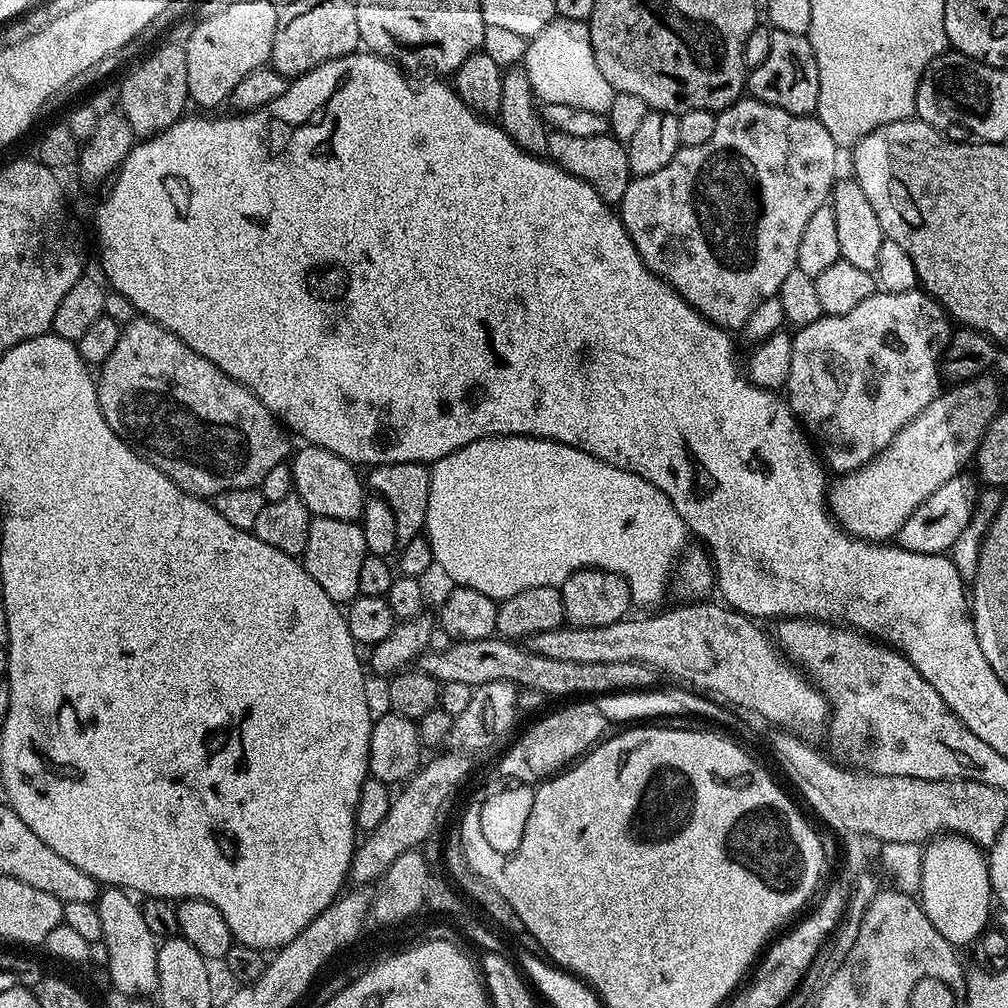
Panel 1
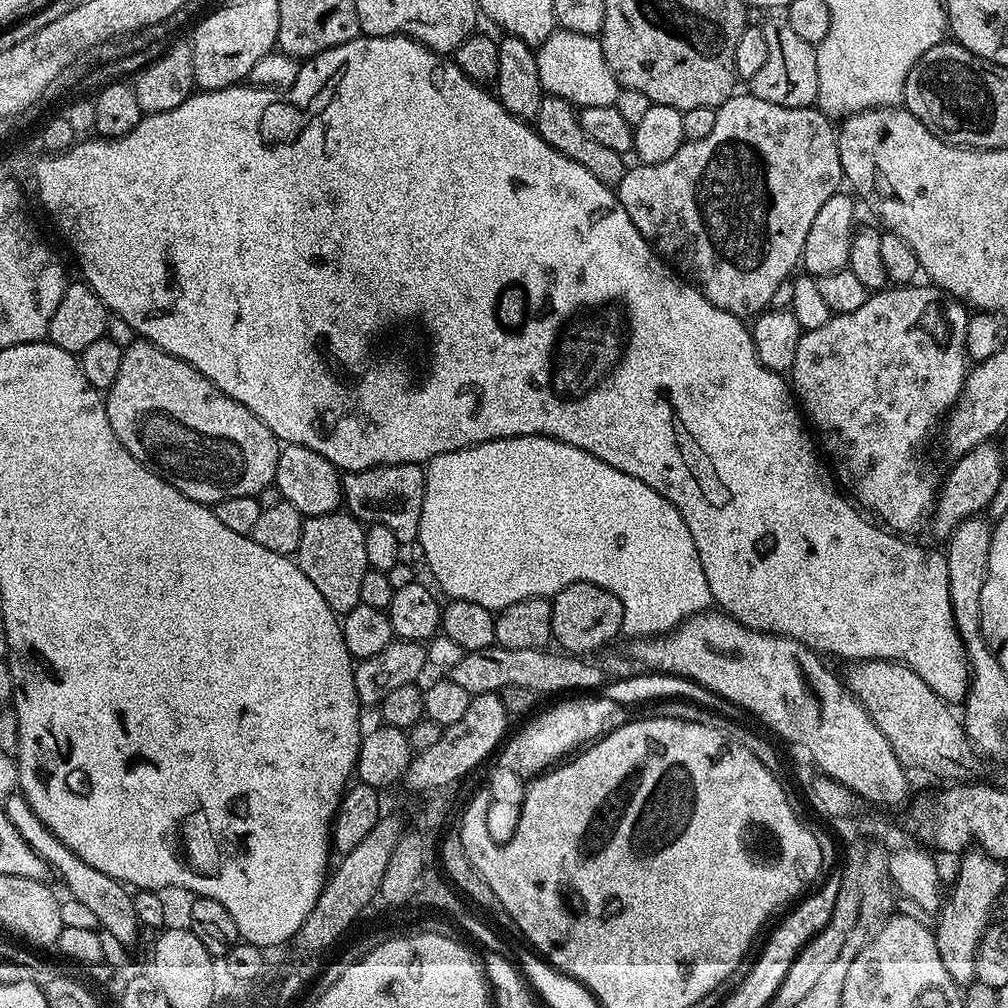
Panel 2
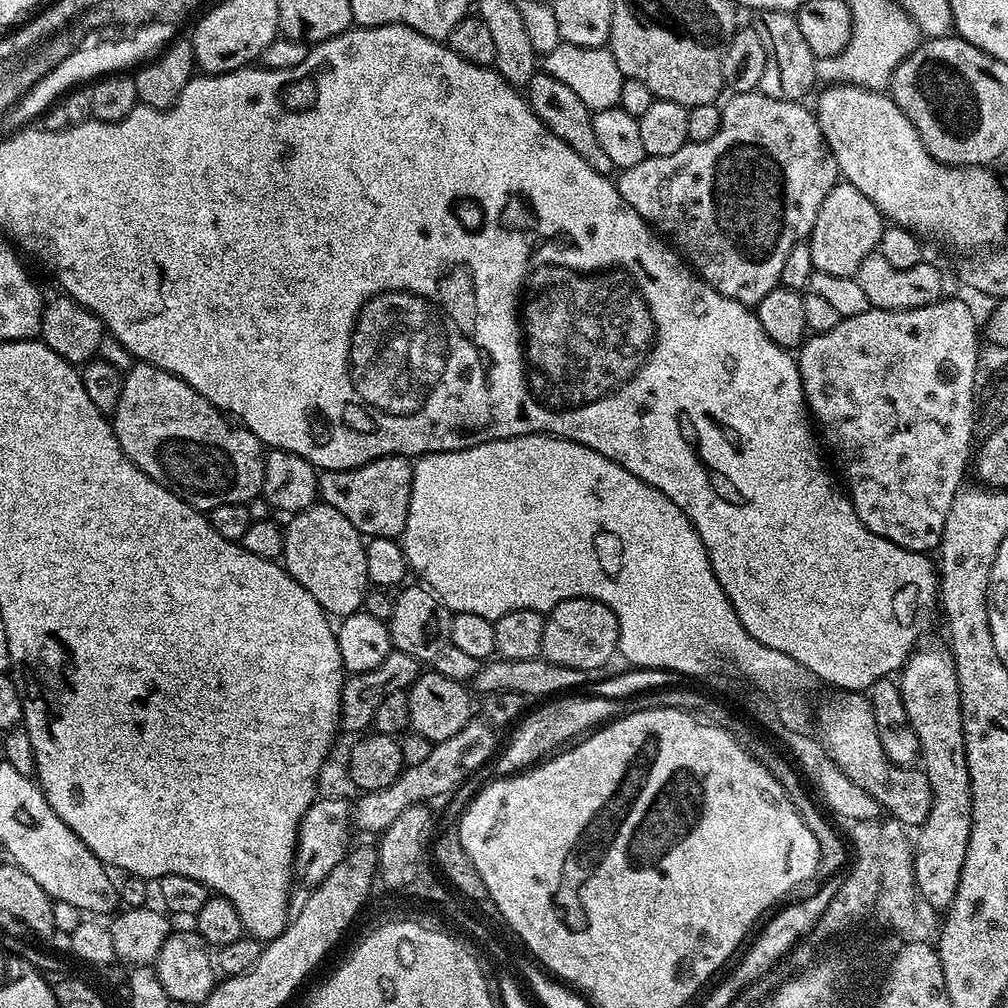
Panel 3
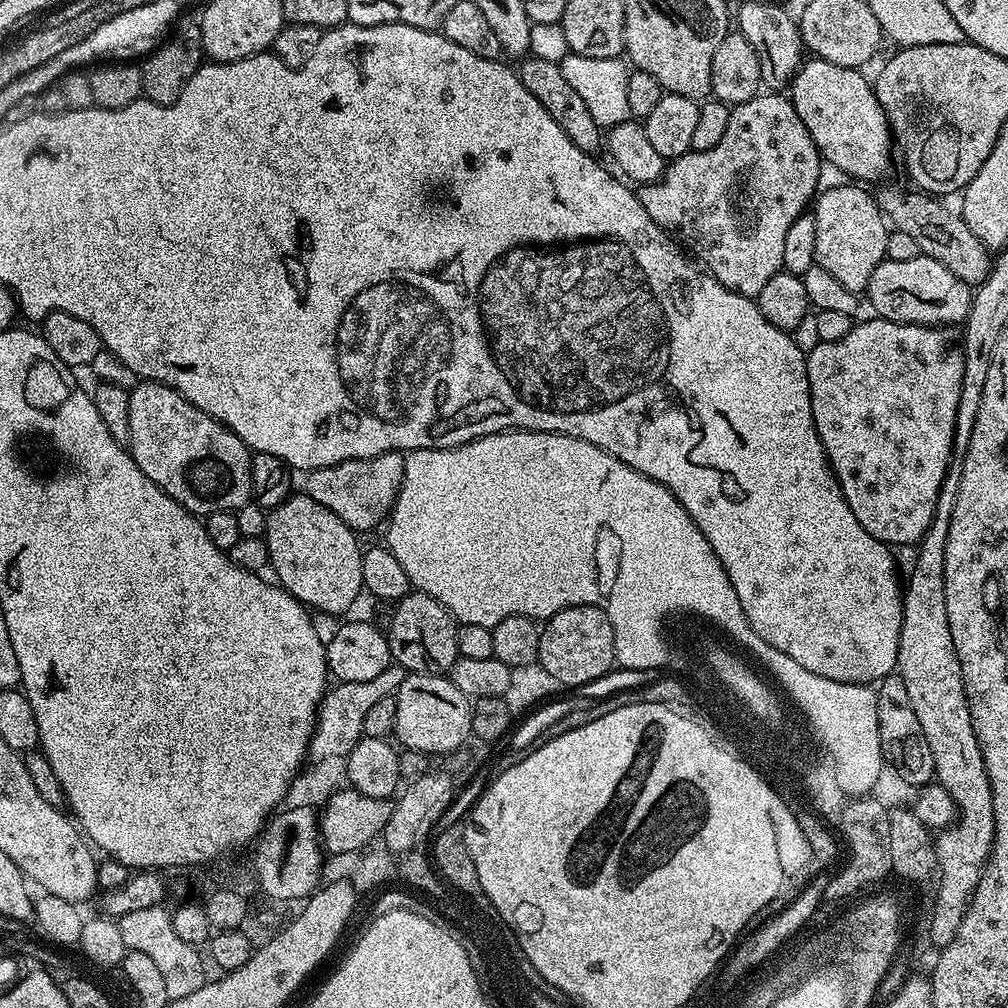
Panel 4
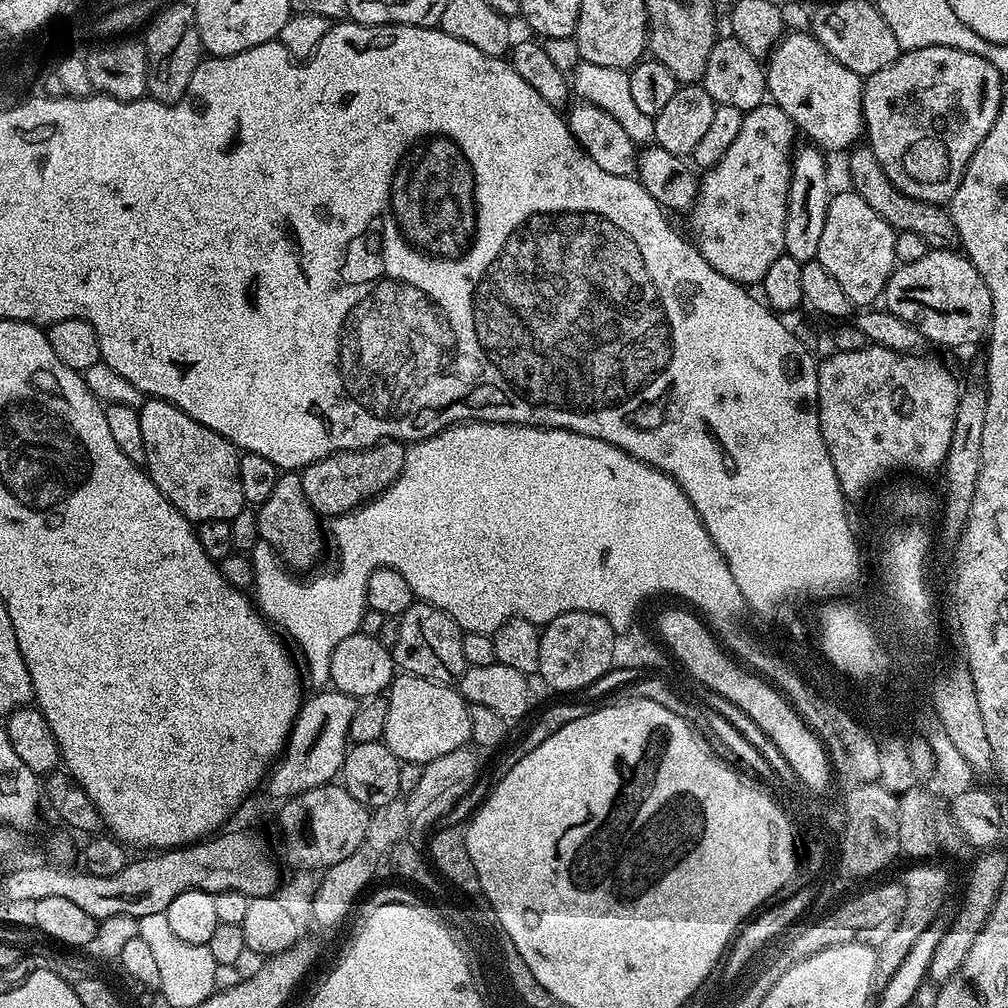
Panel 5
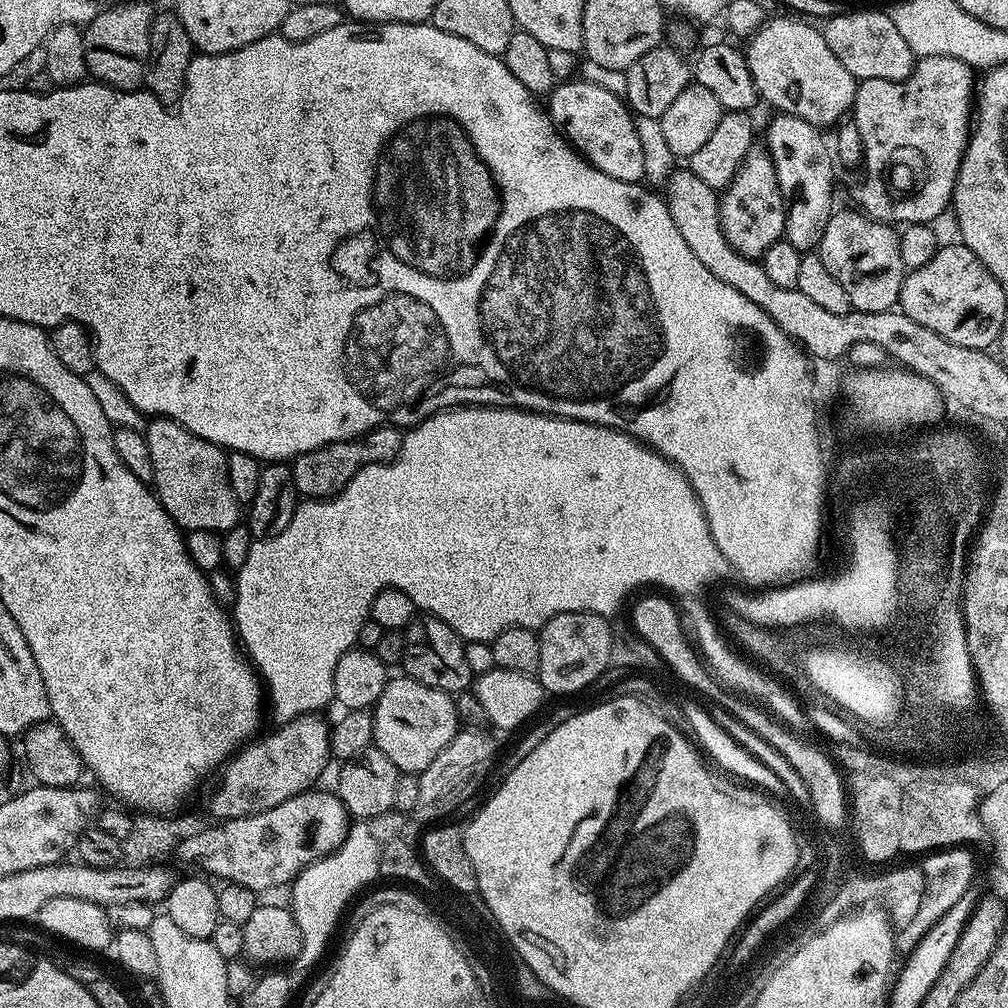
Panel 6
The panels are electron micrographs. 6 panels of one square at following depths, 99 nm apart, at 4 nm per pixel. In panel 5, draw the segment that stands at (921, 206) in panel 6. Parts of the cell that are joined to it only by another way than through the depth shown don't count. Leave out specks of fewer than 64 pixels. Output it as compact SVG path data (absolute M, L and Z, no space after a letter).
M922 46L921 48L909 48L901 51L900 57L894 62L890 62L890 66L882 66L882 70L867 76L863 85L862 110L864 111L866 144L867 147L872 149L874 158L878 160L882 170L885 171L886 178L899 192L915 200L925 200L927 204L939 205L951 201L952 195L955 194L962 182L964 171L974 154L974 150L978 150L982 138L986 138L986 134L990 134L990 126L994 126L998 116L1002 94L1006 90L1006 84L1000 72L994 70L994 66L990 66L990 62L978 54L970 54L966 50L954 50L950 46Z

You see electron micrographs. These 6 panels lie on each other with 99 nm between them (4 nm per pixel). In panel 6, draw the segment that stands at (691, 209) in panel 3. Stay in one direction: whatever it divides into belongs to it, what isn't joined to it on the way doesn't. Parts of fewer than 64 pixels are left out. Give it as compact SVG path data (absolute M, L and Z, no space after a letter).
M753 146L746 154L736 177L719 197L720 227L736 251L749 258L763 258L766 250L784 235L784 202L768 149Z

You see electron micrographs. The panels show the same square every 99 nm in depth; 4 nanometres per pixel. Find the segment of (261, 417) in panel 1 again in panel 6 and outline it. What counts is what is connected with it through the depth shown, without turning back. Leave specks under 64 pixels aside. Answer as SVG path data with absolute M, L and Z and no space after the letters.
M163 418L149 419L143 433L154 462L154 491L179 528L185 533L206 530L223 534L241 523L242 502L230 486L225 449L190 434L178 422Z

